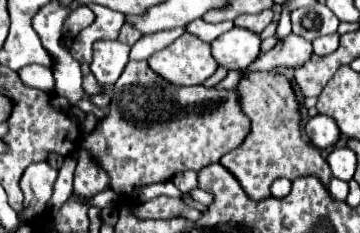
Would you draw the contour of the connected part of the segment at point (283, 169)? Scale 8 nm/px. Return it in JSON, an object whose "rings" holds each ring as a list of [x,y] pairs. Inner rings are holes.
{"rings":[[[252,72],[240,80],[238,92],[242,96],[242,110],[252,122],[252,132],[234,152],[222,156],[220,162],[238,178],[244,192],[254,200],[266,198],[270,196],[268,188],[272,180],[280,176],[294,180],[304,174],[314,174],[328,184],[332,176],[326,160],[322,164],[320,152],[300,138],[300,114],[290,82],[280,74]]]}

